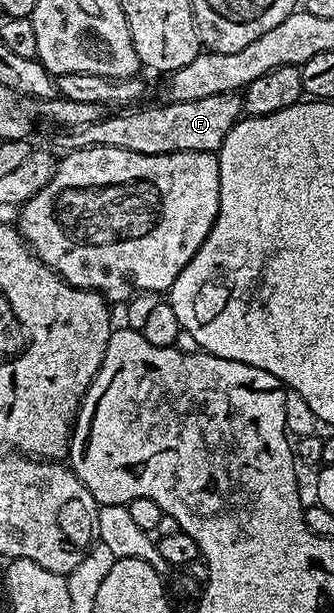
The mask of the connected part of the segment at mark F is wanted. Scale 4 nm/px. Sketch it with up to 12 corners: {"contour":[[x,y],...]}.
{"contour":[[237,94],[113,112],[58,133],[144,154],[220,150]]}

